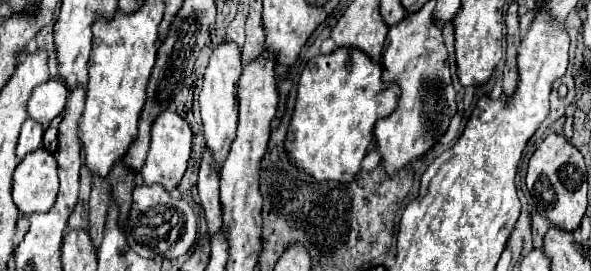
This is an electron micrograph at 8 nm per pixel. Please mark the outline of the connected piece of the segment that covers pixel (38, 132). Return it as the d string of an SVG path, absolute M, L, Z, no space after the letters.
M31 118L23 124L21 128L21 136L19 136L19 144L17 144L17 158L23 160L25 154L37 150L43 146L43 126L39 126L37 122L31 122Z

